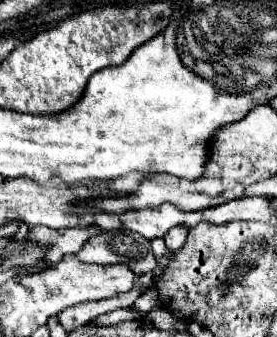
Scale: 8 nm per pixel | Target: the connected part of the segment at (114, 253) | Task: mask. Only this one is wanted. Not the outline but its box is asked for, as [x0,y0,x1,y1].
[76,229,156,275]

